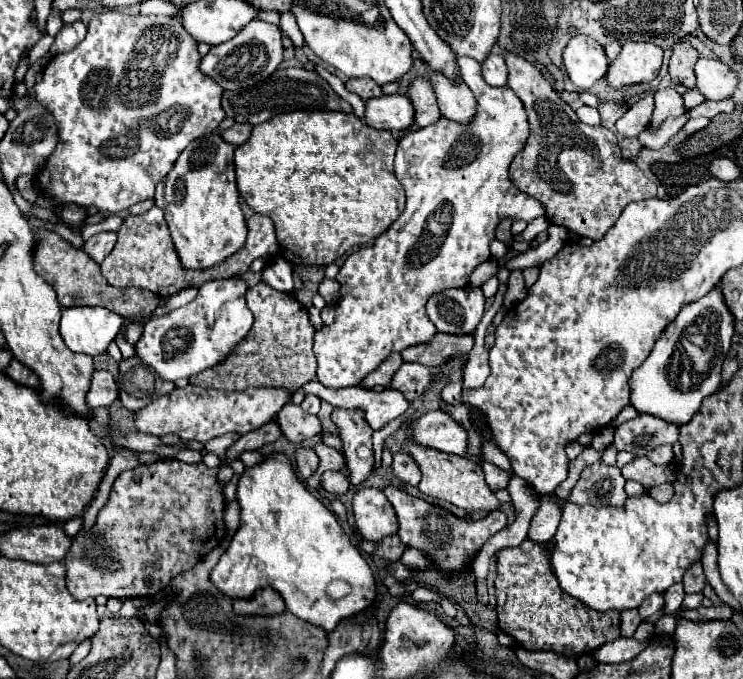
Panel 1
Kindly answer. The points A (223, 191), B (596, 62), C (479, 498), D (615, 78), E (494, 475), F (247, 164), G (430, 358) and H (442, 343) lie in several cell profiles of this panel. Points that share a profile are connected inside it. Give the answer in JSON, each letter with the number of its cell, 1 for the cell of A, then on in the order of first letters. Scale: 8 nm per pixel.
{"A":1,"B":2,"C":3,"D":4,"E":5,"F":6,"G":7,"H":7}

